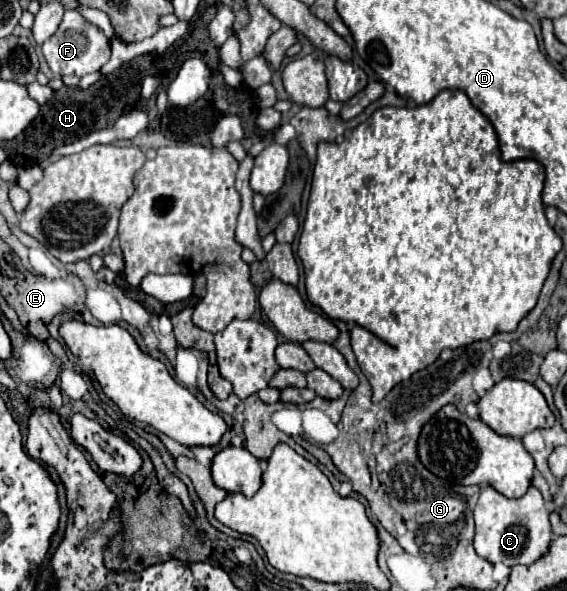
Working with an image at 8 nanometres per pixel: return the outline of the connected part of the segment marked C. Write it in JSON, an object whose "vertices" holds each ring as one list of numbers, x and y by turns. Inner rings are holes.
{"vertices":[[491,486,481,490,481,496,475,506,475,552,489,560,491,564,505,564,509,568,517,564,531,564,543,558,551,546,551,524,549,524,549,508,541,498,535,486,529,486,527,494,521,498,505,498]]}

